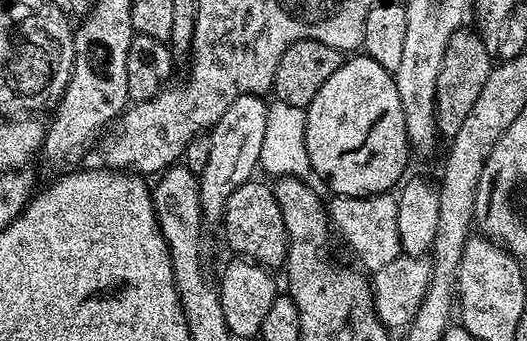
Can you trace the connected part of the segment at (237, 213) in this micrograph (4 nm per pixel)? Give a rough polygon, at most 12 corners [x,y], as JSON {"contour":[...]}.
{"contour":[[269,184],[228,198],[220,225],[237,256],[285,262],[288,235]]}

